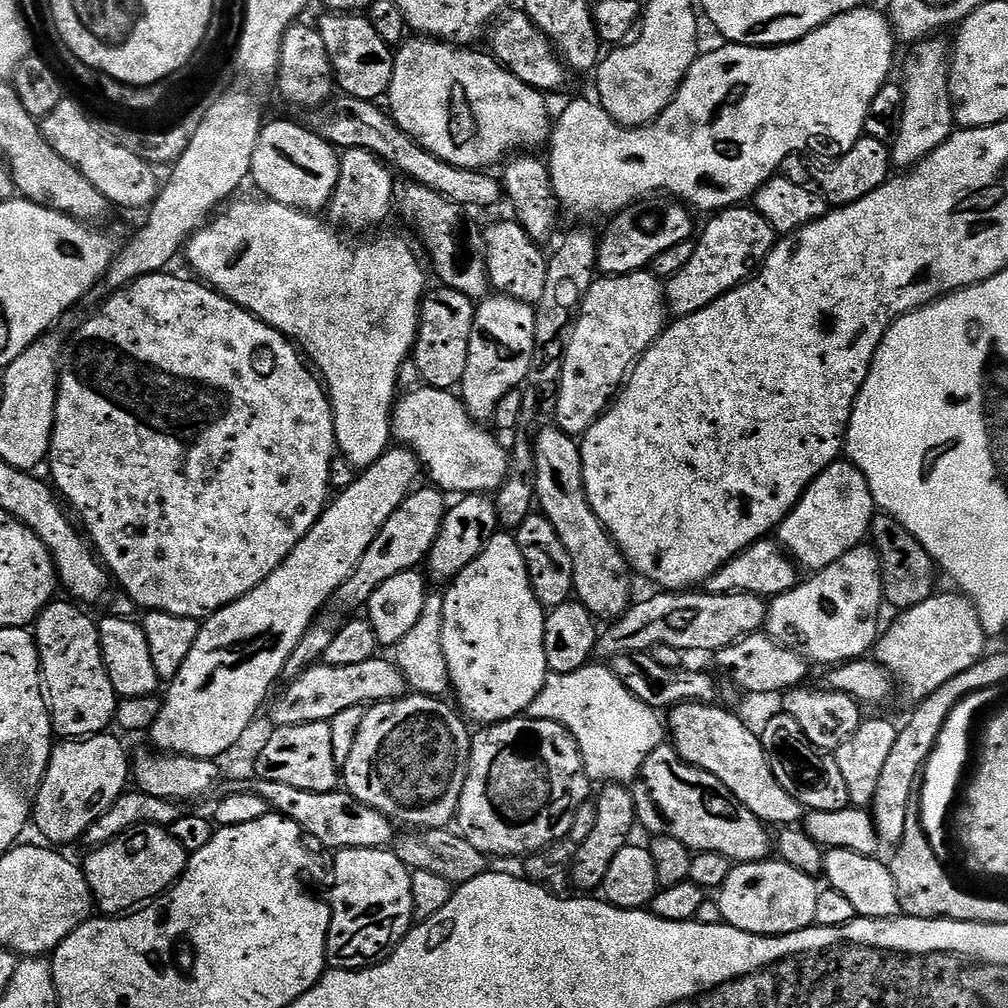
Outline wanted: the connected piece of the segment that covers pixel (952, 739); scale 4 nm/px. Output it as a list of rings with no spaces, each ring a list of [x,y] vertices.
[[[987,688],[971,692],[964,700],[960,700],[958,706],[954,706],[954,710],[948,715],[936,748],[922,769],[922,787],[919,789],[922,826],[930,838],[930,846],[934,846],[934,850],[941,854],[947,853],[948,832],[944,827],[948,824],[948,811],[951,810],[952,799],[960,788],[960,775],[963,774],[964,763],[968,760],[968,731],[972,728],[972,719],[975,718],[976,711],[986,707],[996,695],[997,689]]]

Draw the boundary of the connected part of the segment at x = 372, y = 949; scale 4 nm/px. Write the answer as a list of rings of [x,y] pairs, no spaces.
[[[342,848],[335,853],[336,865],[332,868],[332,876],[336,881],[332,884],[332,900],[330,899],[330,907],[332,917],[330,918],[330,930],[328,931],[328,941],[326,942],[326,964],[332,970],[363,970],[379,965],[380,961],[387,960],[391,952],[394,952],[403,944],[404,937],[409,935],[410,929],[414,924],[412,911],[414,910],[414,894],[410,894],[410,882],[412,881],[412,872],[408,867],[396,857],[395,851],[383,848]]]

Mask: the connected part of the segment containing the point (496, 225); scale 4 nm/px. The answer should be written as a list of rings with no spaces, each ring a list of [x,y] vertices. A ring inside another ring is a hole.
[[[514,218],[496,220],[484,232],[482,244],[489,285],[499,295],[509,296],[523,304],[533,306],[540,303],[542,293],[546,288],[546,270],[548,256],[541,245]]]

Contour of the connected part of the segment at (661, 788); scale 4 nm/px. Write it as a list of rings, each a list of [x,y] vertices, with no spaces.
[[[671,746],[656,748],[654,754],[646,758],[640,775],[634,781],[632,797],[636,803],[639,827],[652,832],[653,837],[678,838],[678,842],[691,848],[693,853],[717,852],[736,864],[757,864],[759,860],[767,860],[773,855],[774,836],[769,825],[750,814],[750,810],[746,810],[746,806],[742,806],[742,802],[738,802],[738,798],[734,798],[734,794],[730,794],[730,790],[726,790],[726,786],[722,786],[714,774],[683,763],[676,749]]]

